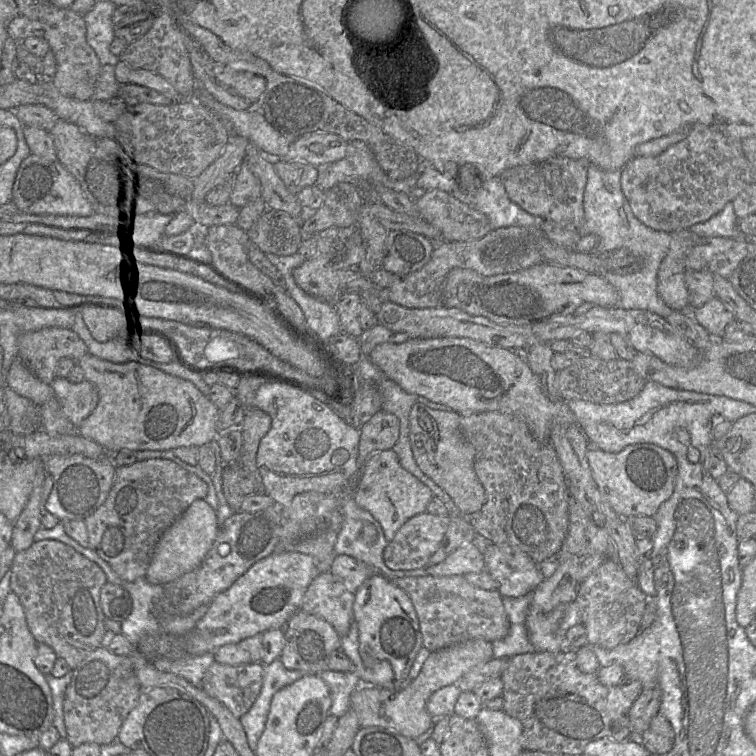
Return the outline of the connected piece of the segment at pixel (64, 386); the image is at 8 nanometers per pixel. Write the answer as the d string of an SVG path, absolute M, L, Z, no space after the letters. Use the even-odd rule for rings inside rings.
M56 378L50 386L64 414L77 431L82 421L94 411L98 404L97 387L85 379L73 383L66 378Z

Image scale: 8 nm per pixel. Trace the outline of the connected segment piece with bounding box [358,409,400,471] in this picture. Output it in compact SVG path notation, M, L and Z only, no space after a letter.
M381 409L375 415L373 415L367 422L363 424L360 428L361 438L359 442L359 455L358 455L358 464L361 466L361 471L363 465L366 463L368 457L378 451L383 450L392 450L392 447L399 438L400 424L398 418Z

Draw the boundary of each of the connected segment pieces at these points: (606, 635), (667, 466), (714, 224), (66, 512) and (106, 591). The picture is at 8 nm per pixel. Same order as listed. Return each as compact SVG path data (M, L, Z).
M605 560L589 577L578 585L576 602L581 609L588 643L604 649L613 649L632 640L641 631L641 622L648 597L639 589L634 579L629 578L620 564Z
M636 443L611 453L590 446L586 458L601 496L623 518L653 516L673 493L677 461L670 451L658 445Z
M732 201L727 202L723 208L708 220L696 223L688 229L698 237L727 237L741 236L739 218L735 214Z
M82 454L52 455L44 459L44 469L52 478L52 489L45 502L47 512L58 518L58 523L67 520L84 520L107 498L113 484L115 466L111 457L105 455L90 458Z
M105 582L100 589L99 603L106 619L125 620L132 610L132 598L120 585Z

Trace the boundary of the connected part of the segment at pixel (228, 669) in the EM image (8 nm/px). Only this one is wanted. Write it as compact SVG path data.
M260 662L238 666L214 663L203 678L202 688L241 718L260 694L263 673Z

